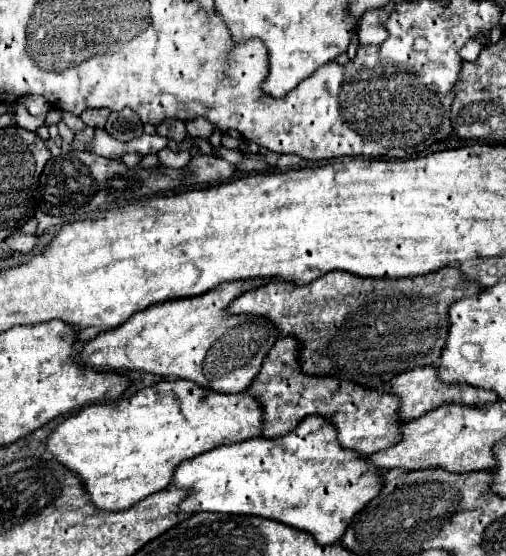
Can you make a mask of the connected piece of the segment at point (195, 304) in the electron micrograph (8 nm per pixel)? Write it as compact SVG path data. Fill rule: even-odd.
M226 282L200 298L162 302L160 306L140 310L132 314L124 326L100 332L86 342L80 352L80 362L100 370L136 370L164 378L192 380L220 394L244 392L258 374L264 356L280 338L280 332L262 316L230 316L224 310L232 298L260 284L264 282Z

